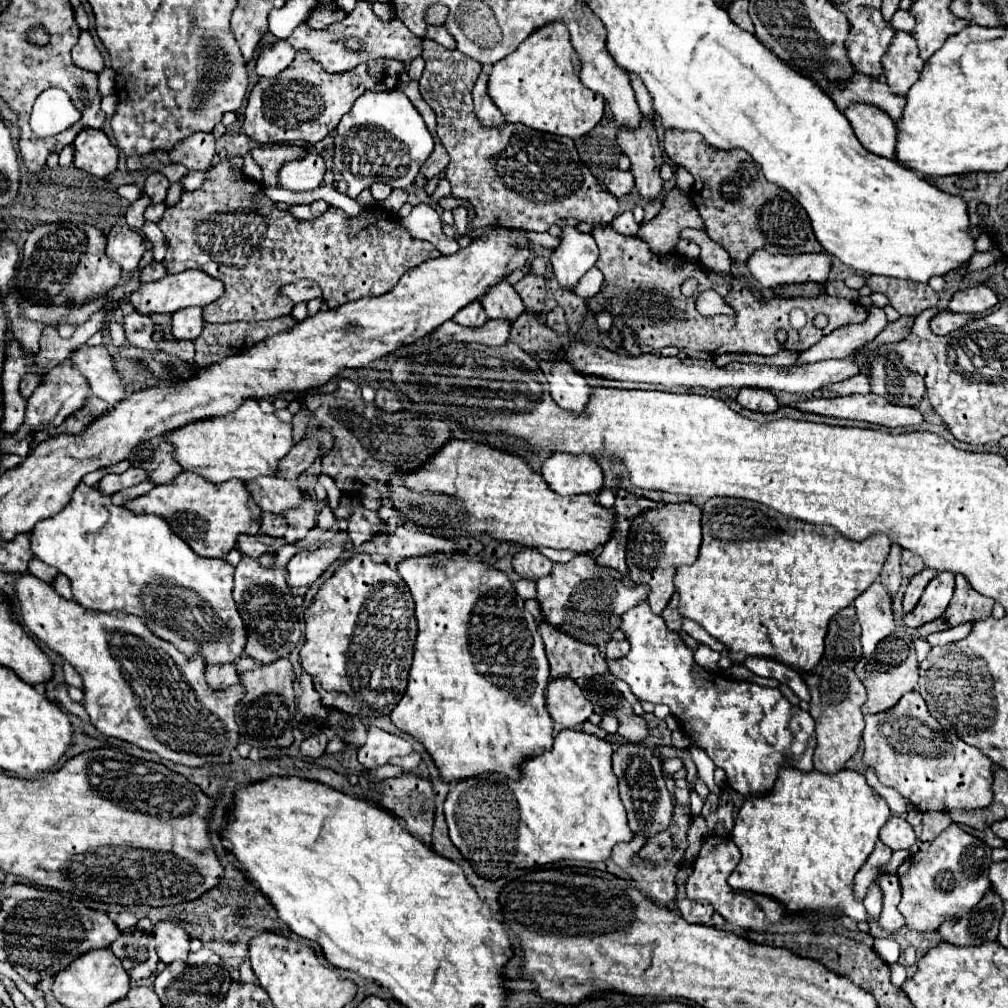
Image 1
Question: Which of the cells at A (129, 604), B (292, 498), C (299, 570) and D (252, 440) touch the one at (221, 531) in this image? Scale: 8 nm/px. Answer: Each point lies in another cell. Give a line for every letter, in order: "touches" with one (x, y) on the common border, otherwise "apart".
A: touches (173, 532)
B: touches (253, 498)
C: apart
D: touches (211, 481)

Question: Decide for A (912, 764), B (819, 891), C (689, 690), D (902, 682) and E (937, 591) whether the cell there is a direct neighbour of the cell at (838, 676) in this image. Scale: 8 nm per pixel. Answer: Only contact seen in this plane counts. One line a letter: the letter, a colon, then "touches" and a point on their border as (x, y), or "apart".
A: touches (864, 727)
B: touches (828, 773)
C: touches (814, 738)
D: touches (865, 690)
E: apart

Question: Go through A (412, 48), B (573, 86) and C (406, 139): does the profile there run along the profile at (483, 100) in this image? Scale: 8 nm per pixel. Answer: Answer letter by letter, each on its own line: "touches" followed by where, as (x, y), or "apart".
A: apart
B: touches (492, 100)
C: apart

